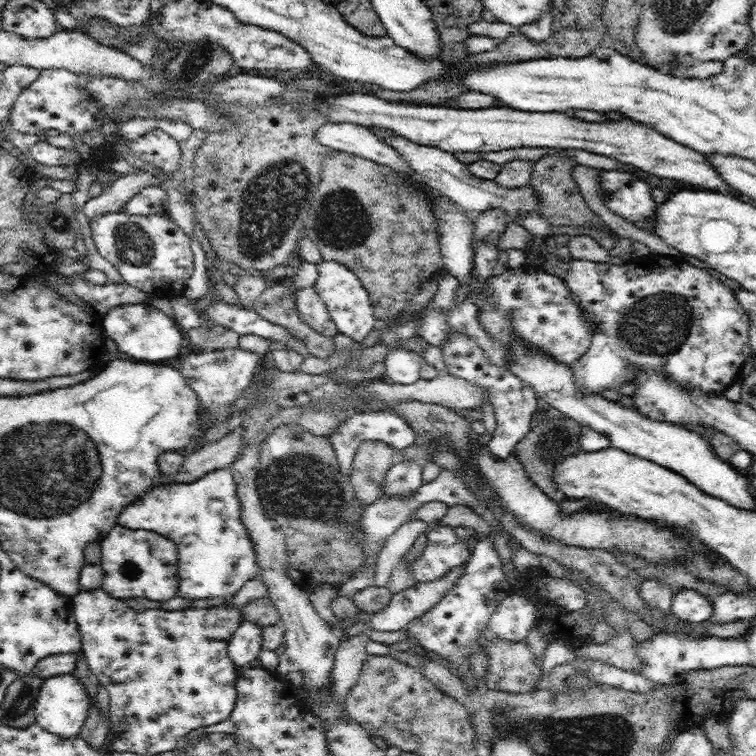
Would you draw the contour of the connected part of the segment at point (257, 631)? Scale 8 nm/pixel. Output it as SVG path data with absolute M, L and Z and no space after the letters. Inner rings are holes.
M242 622L228 642L228 653L234 665L243 667L259 658L263 650L262 628L252 622Z

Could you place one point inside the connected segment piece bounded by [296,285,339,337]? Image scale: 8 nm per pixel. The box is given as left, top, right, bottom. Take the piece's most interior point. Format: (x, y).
(312, 310)

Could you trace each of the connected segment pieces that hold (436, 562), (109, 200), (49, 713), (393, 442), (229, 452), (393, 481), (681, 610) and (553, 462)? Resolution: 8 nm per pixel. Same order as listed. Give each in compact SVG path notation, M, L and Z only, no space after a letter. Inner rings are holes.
M436 525L427 532L427 544L422 555L412 565L417 582L434 582L450 568L470 560L470 548L458 539L451 526Z
M144 170L128 175L117 176L100 196L88 200L83 207L84 214L88 220L94 220L96 216L108 214L108 212L123 212L126 205L137 193L142 192L148 186L165 186L166 176L155 176Z
M57 675L48 678L46 681L43 680L37 697L38 702L35 702L36 722L44 730L60 737L73 738L79 736L91 704L88 696L84 684L74 675Z
M370 411L349 413L346 420L342 420L334 432L330 432L328 439L330 439L339 460L340 472L343 472L344 476L350 477L353 469L353 458L358 447L365 440L382 441L392 446L393 449L402 451L403 448L408 448L416 443L416 434L417 432L412 430L396 411Z
M237 427L221 439L204 444L199 451L185 454L182 470L176 476L166 476L160 472L160 476L154 480L156 484L152 486L153 491L160 490L163 484L189 483L212 470L229 468L236 460L236 454L242 450L242 432L244 427Z
M407 459L393 464L386 473L383 494L410 498L424 483L422 480L423 462Z
M682 588L672 596L672 616L682 622L704 623L713 616L713 602L691 588Z
M544 418L548 422L542 422L540 419L538 422L533 423L530 428L530 432L516 444L514 452L517 459L525 467L528 478L532 480L538 488L542 489L552 500L561 503L560 500L566 498L565 494L557 488L553 481L553 472L555 466L567 459L568 456L575 455L576 452L580 452L580 428L581 425L571 418Z

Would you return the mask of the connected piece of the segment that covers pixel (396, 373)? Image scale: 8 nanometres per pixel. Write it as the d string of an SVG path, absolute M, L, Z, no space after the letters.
M402 348L389 350L384 361L386 366L384 379L405 385L414 384L420 380L423 361L416 351Z

